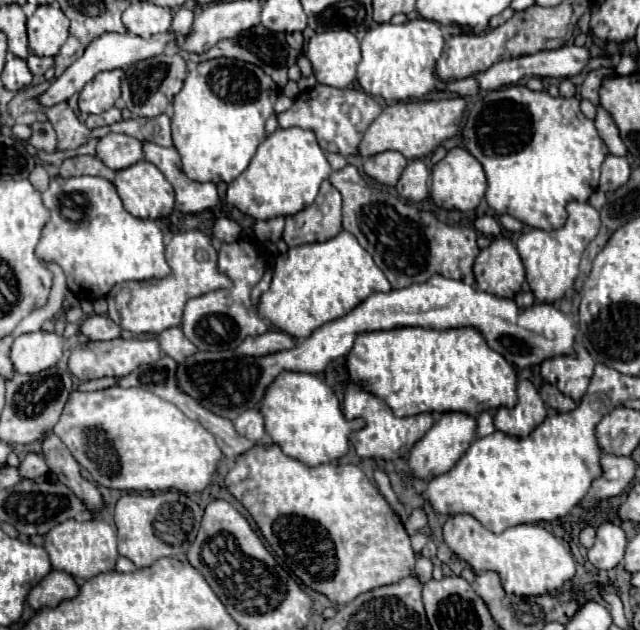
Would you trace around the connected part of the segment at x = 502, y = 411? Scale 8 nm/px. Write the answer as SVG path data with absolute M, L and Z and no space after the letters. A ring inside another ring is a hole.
M518 381L518 403L508 409L508 407L498 407L496 409L496 415L494 415L494 425L498 431L506 433L506 435L514 435L514 437L526 437L530 435L546 417L546 407L544 407L544 401L540 399L536 387L530 383L530 381Z

